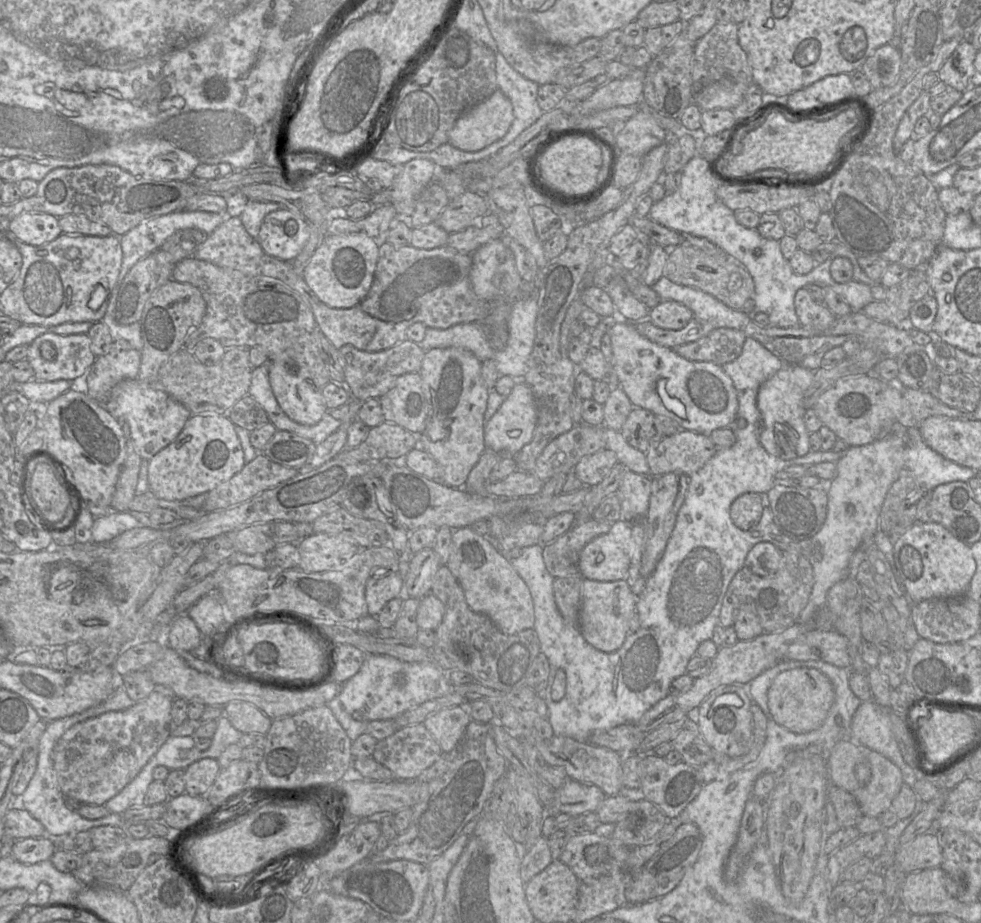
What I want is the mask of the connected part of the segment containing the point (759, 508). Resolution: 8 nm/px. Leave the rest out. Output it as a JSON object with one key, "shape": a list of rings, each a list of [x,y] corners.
{"shape":[[[745,493],[730,506],[730,517],[736,527],[748,531],[761,520],[766,503],[766,495]]]}

